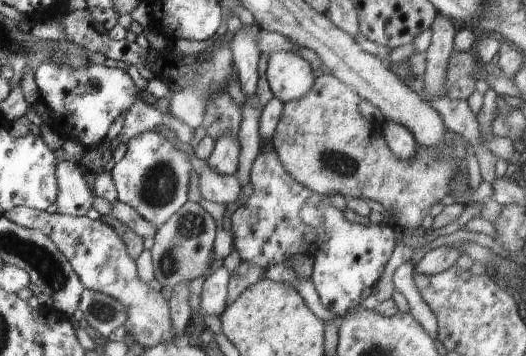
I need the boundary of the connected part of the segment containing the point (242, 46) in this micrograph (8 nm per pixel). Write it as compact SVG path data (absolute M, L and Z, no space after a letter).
M245 24L241 29L237 30L235 39L231 42L231 53L233 54L234 69L239 71L238 82L240 83L241 92L245 96L245 102L242 107L249 103L249 99L255 95L257 91L257 81L259 79L259 57L261 51L257 49L257 28L249 27Z

